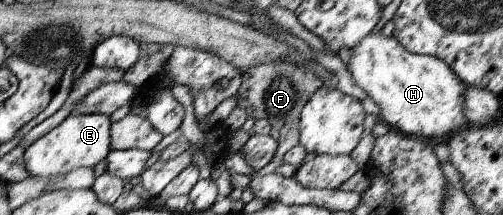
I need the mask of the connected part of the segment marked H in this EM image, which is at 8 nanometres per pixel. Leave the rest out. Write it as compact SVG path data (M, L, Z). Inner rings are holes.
M371 30L351 48L348 71L355 85L365 91L381 109L379 121L390 125L391 129L427 140L427 137L449 138L458 129L469 125L464 115L464 92L467 86L459 80L451 67L434 56L409 52L393 35L385 36L381 31Z

